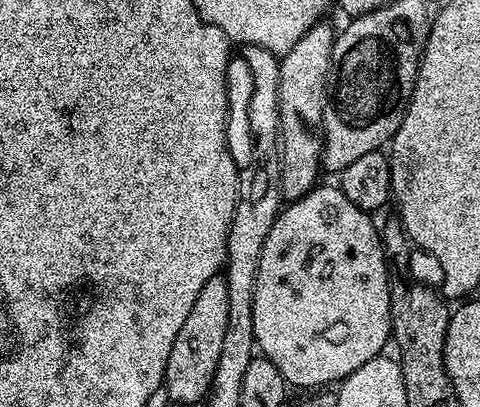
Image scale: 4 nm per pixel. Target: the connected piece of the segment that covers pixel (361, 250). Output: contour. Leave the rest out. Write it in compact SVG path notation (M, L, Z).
M317 185L305 193L301 199L293 199L281 210L280 216L270 229L270 237L266 237L266 245L262 245L262 261L258 261L258 281L254 289L254 337L256 347L263 358L278 365L278 373L282 373L285 384L292 387L314 387L334 379L341 380L355 372L366 361L375 359L390 343L392 333L392 306L390 305L390 289L387 263L384 260L381 232L377 224L372 224L373 216L369 212L358 209L354 201L350 201L341 193L339 186L323 187Z

